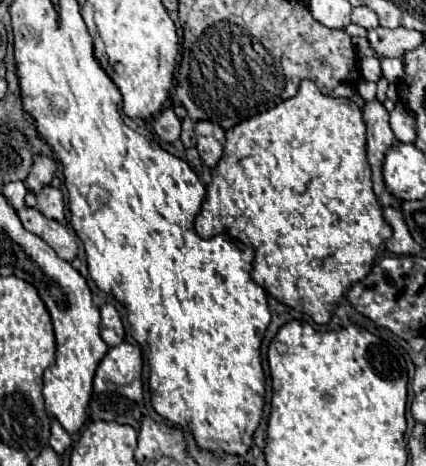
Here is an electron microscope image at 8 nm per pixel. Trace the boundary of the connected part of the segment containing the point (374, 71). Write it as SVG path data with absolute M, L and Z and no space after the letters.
M361 56L359 58L359 70L369 82L377 82L381 76L381 66L379 66L379 60L375 56L369 56L369 58Z

